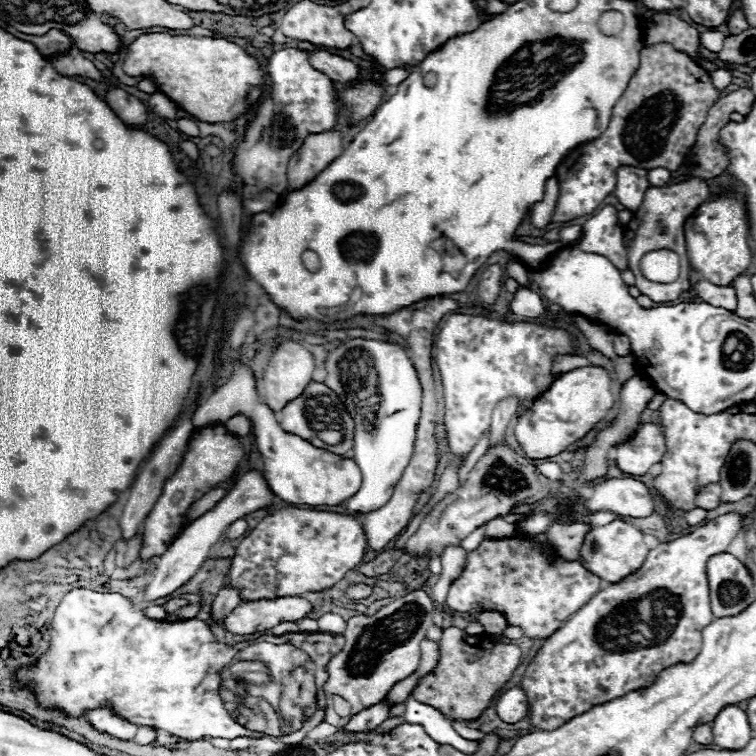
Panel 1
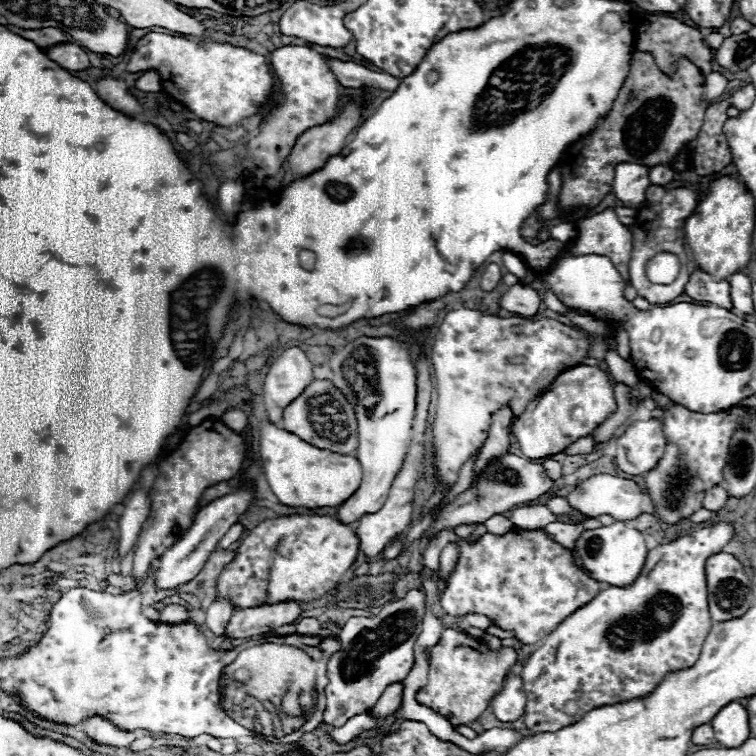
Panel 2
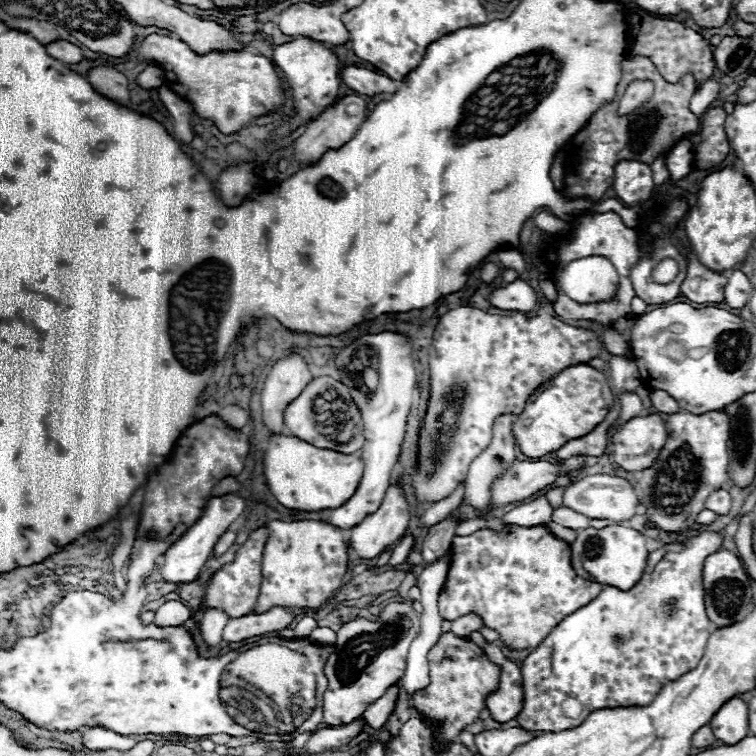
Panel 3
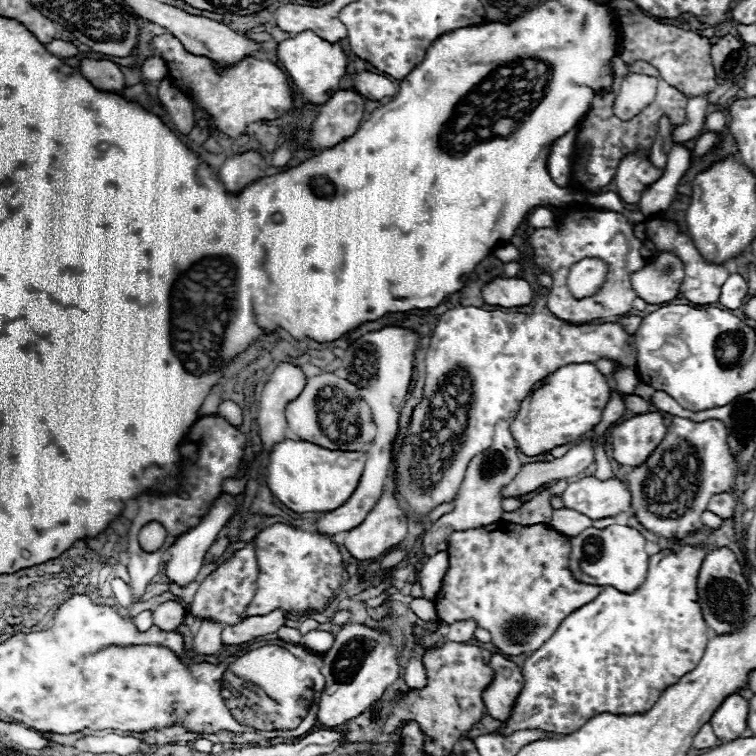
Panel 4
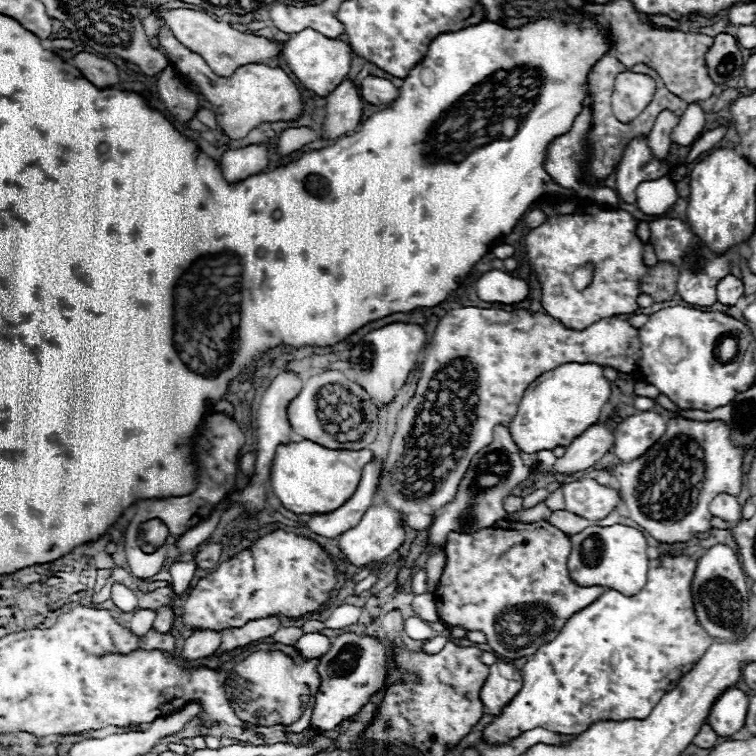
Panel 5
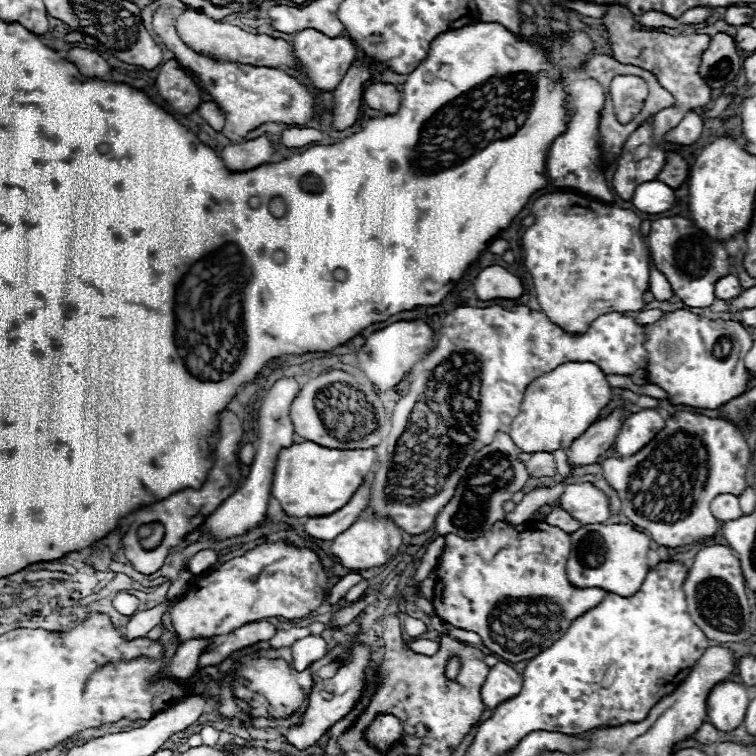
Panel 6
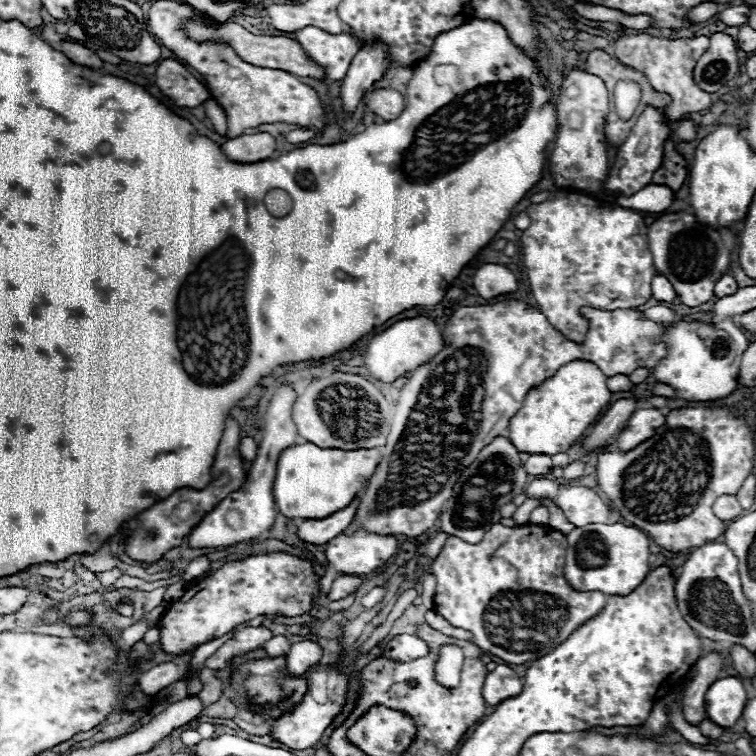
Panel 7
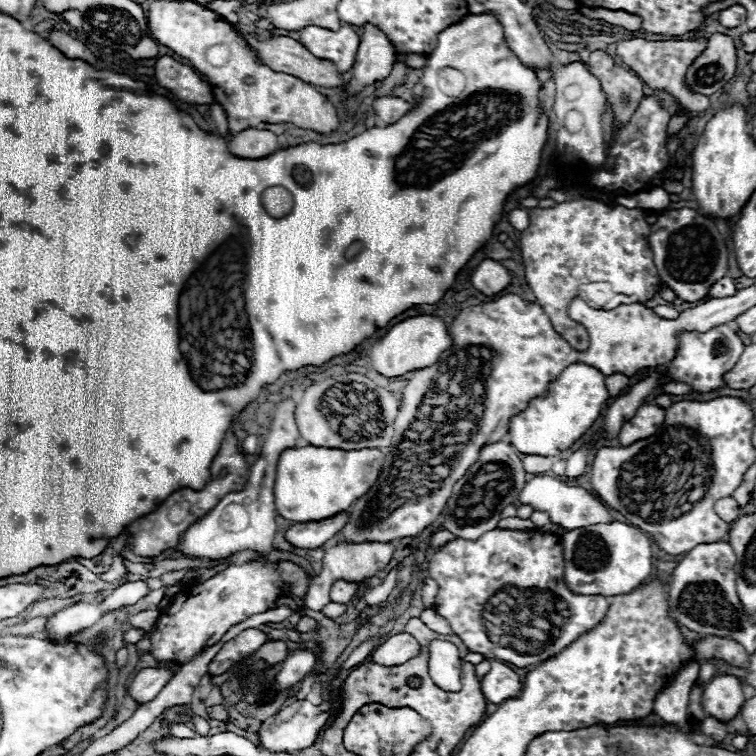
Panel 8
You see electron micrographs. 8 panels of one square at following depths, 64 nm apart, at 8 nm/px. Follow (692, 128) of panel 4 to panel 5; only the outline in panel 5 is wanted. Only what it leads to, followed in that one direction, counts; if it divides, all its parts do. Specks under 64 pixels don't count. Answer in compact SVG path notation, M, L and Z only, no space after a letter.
M694 102L692 106L688 106L688 134L684 138L684 134L674 134L674 142L676 144L692 144L704 130L706 126L706 116L704 110L700 106L700 102Z

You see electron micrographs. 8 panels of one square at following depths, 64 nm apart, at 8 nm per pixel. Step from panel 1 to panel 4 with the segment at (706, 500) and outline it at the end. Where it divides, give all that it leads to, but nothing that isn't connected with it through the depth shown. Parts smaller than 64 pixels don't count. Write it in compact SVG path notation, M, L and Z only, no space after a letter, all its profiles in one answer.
M720 492L720 494L714 494L708 502L708 510L714 512L716 516L728 520L728 518L734 518L736 516L736 500L732 494L728 492Z

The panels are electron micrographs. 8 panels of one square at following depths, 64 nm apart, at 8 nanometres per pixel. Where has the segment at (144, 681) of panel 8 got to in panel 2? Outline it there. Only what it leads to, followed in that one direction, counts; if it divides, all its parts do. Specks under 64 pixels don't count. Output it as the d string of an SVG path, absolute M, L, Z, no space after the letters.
M230 598L214 600L206 610L206 626L208 626L208 630L214 632L214 634L224 634L226 622L230 620L232 612L234 612L234 604L230 602Z

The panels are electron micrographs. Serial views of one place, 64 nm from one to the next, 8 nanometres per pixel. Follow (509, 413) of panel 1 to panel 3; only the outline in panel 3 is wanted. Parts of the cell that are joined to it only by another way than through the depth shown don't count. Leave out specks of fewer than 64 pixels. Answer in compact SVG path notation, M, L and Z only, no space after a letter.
M502 414L494 420L492 442L468 468L464 500L474 508L490 504L490 486L496 476L502 476L516 458L516 440L512 436L512 414Z

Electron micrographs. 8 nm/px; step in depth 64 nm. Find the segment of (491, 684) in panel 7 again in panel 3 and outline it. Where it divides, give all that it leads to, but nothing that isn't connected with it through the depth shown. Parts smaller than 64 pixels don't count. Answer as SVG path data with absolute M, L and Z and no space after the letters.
M484 642L482 648L486 650L486 654L492 662L502 666L500 688L486 698L486 708L490 710L490 714L496 722L514 720L520 714L522 702L524 702L520 668L512 660L508 660L494 642Z

